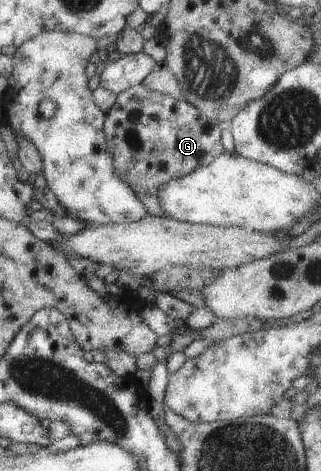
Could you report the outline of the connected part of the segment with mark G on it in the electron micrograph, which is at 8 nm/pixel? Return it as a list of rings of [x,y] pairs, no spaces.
[[[137,84],[115,96],[114,104],[105,112],[103,131],[114,172],[136,196],[148,192],[156,197],[160,184],[186,176],[223,153],[220,145],[222,129],[218,123],[207,119],[184,99],[174,100],[172,96],[152,92]]]

